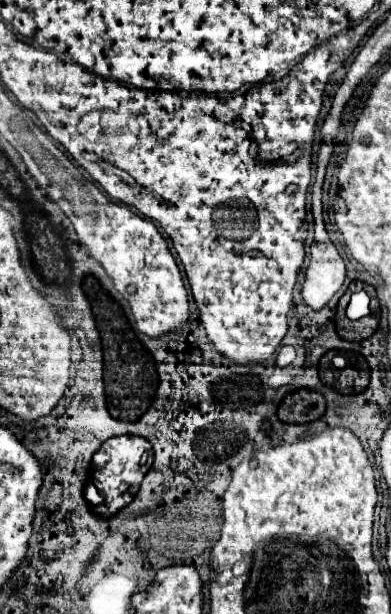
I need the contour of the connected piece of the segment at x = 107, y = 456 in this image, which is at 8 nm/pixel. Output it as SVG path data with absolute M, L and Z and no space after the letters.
M118 435L110 437L102 443L102 447L92 457L92 471L90 481L96 485L98 493L104 499L104 505L96 505L94 511L98 515L114 515L122 507L126 507L138 493L138 487L142 483L142 477L150 471L154 461L154 449L152 443L138 435Z

